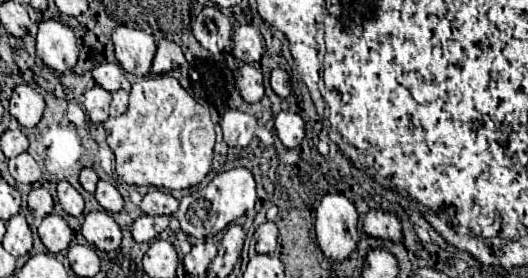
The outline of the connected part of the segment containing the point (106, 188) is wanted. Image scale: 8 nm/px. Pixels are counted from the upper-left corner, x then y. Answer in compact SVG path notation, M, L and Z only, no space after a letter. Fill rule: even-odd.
M100 180L98 182L98 188L96 188L96 200L100 202L100 206L106 210L106 212L120 212L124 208L124 198L120 196L120 192L116 190L116 186L112 186L110 182L104 182Z

